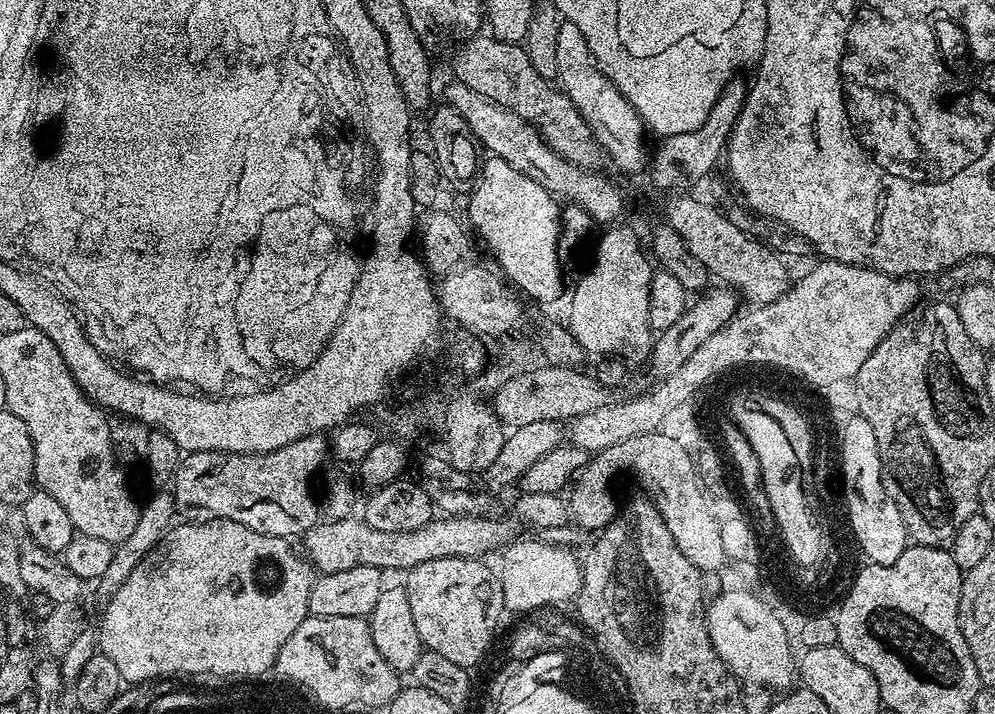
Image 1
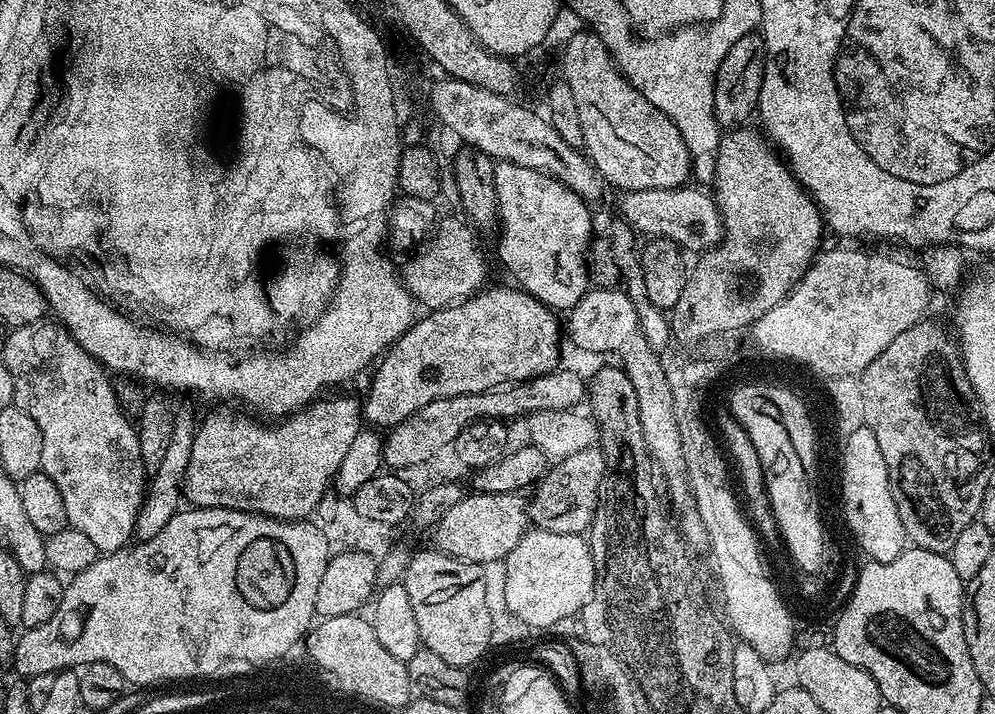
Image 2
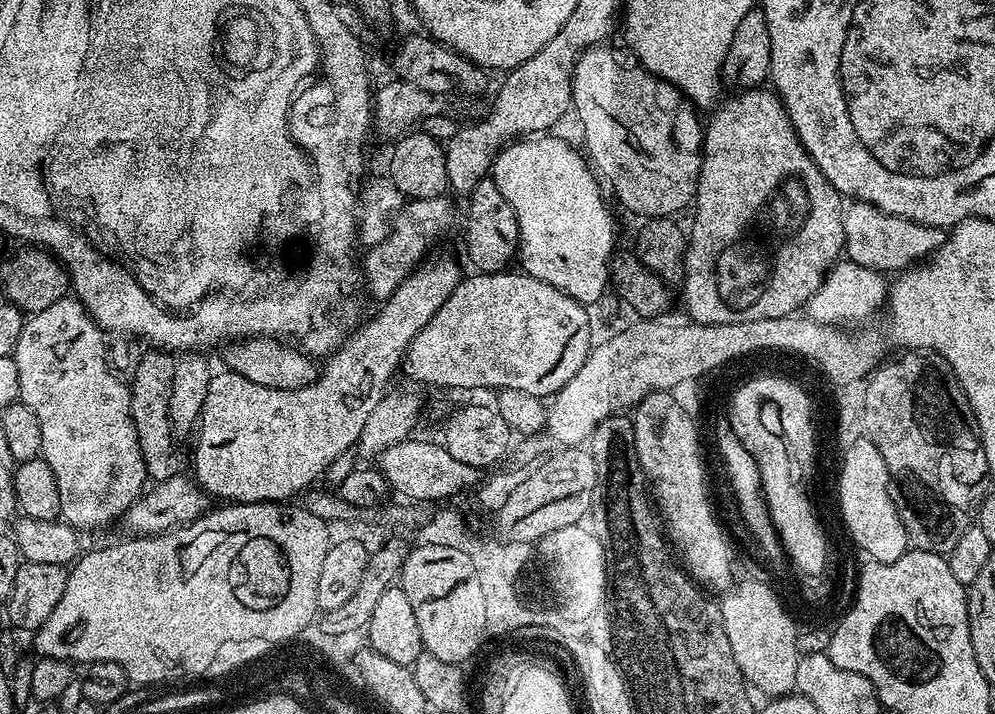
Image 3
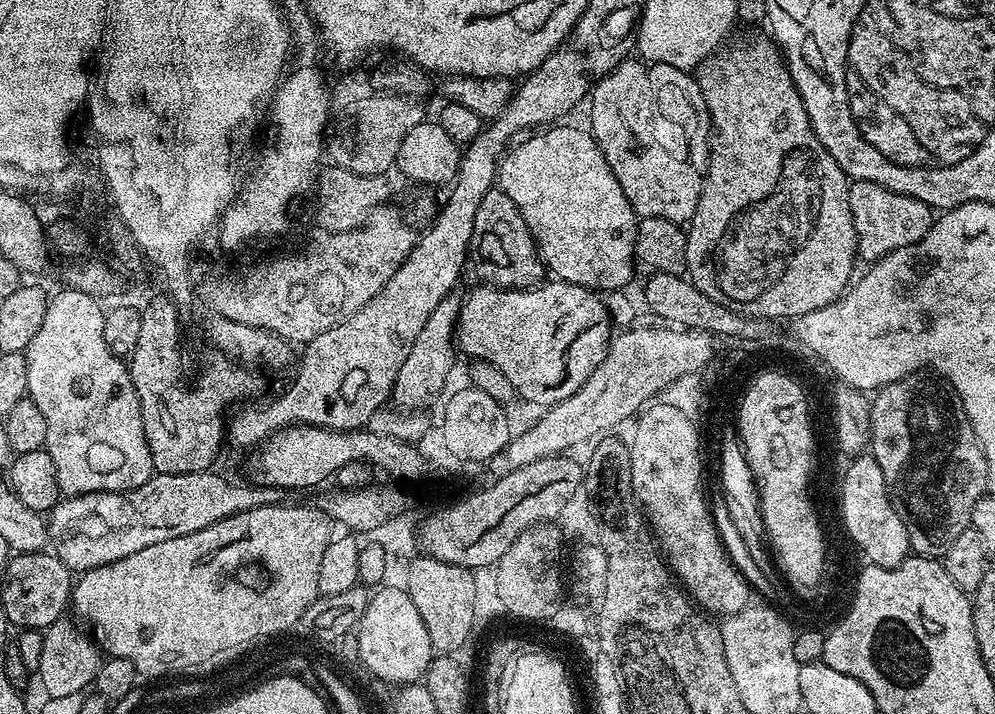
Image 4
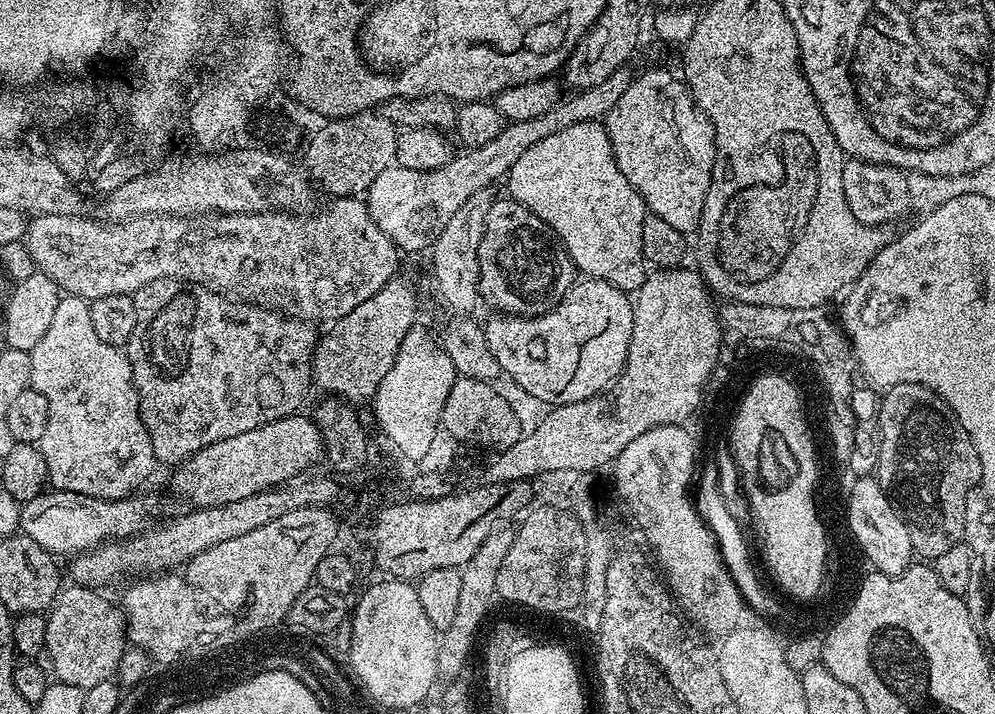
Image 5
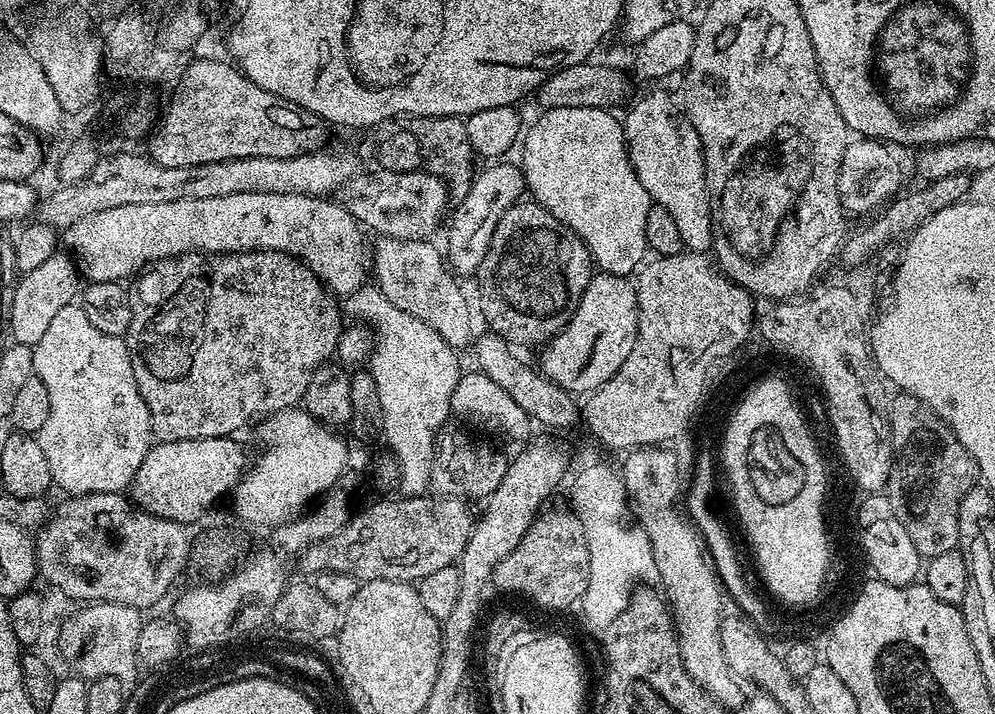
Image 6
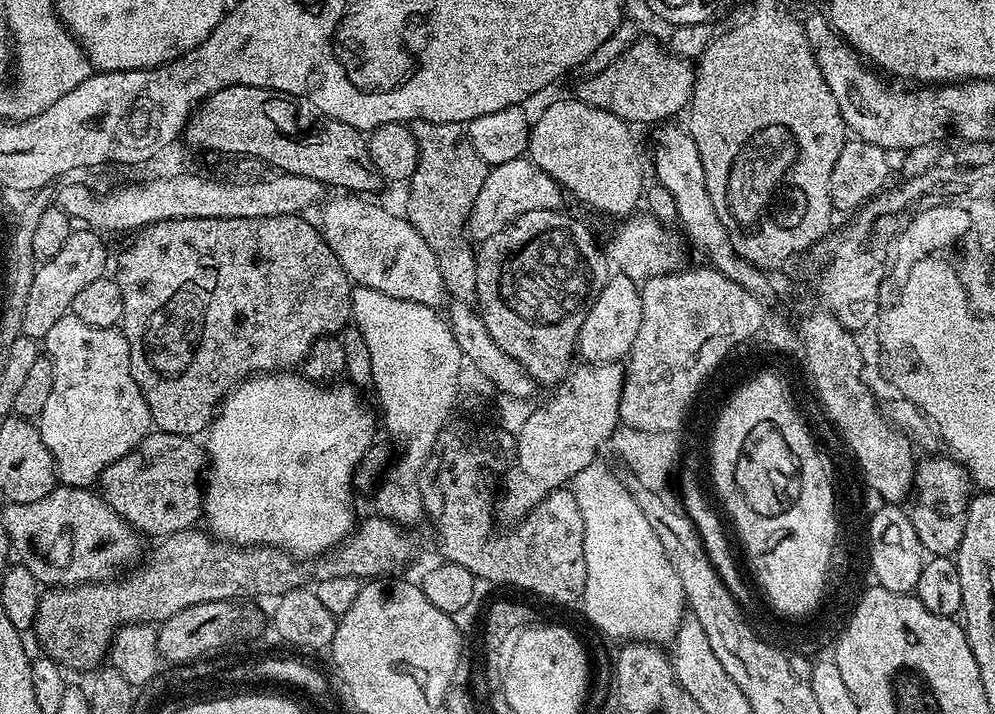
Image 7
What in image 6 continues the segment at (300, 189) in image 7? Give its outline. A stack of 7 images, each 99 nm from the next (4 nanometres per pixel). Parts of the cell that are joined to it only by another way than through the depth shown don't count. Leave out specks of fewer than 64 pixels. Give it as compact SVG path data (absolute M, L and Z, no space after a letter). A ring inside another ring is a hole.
M378 168L375 171L368 174L360 172L355 178L347 180L337 191L338 202L363 227L369 227L381 237L429 239L450 202L446 183L427 170L400 172Z

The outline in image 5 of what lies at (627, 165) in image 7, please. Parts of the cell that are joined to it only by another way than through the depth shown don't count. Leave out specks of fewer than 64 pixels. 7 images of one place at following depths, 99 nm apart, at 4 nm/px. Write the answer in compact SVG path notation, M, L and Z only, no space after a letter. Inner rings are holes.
M578 122L535 142L515 162L506 175L507 182L507 195L542 218L568 251L577 273L604 280L625 294L635 294L644 284L644 200L623 177L603 123Z

